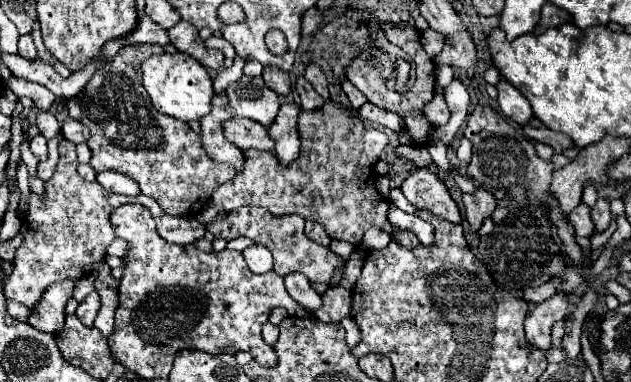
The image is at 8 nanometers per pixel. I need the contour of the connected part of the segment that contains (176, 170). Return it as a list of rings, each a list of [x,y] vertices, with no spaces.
[[[137,46],[137,56],[115,56],[115,60],[103,64],[89,84],[75,98],[65,102],[65,110],[71,118],[85,124],[91,132],[87,146],[91,148],[91,168],[99,174],[113,170],[133,178],[141,192],[155,198],[159,206],[171,216],[191,218],[199,214],[211,192],[231,180],[235,170],[231,166],[211,164],[201,148],[199,136],[181,120],[163,116],[157,112],[143,88],[139,68],[149,56],[163,54],[163,46]]]

